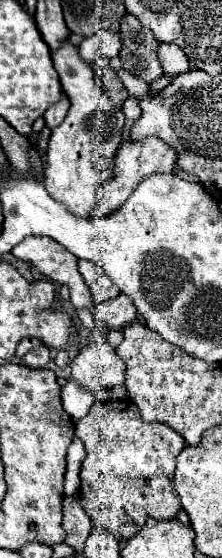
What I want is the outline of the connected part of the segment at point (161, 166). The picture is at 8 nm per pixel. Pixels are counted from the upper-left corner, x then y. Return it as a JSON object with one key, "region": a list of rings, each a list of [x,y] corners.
{"region":[[[146,137],[144,141],[138,141],[138,143],[132,143],[132,141],[122,143],[118,153],[116,153],[116,159],[114,159],[114,177],[108,183],[102,185],[100,201],[98,201],[98,205],[96,205],[92,215],[106,217],[114,209],[122,207],[122,203],[132,195],[132,191],[146,177],[150,177],[154,173],[170,173],[174,169],[174,163],[176,163],[176,153],[164,141],[160,141],[158,137]]]}

